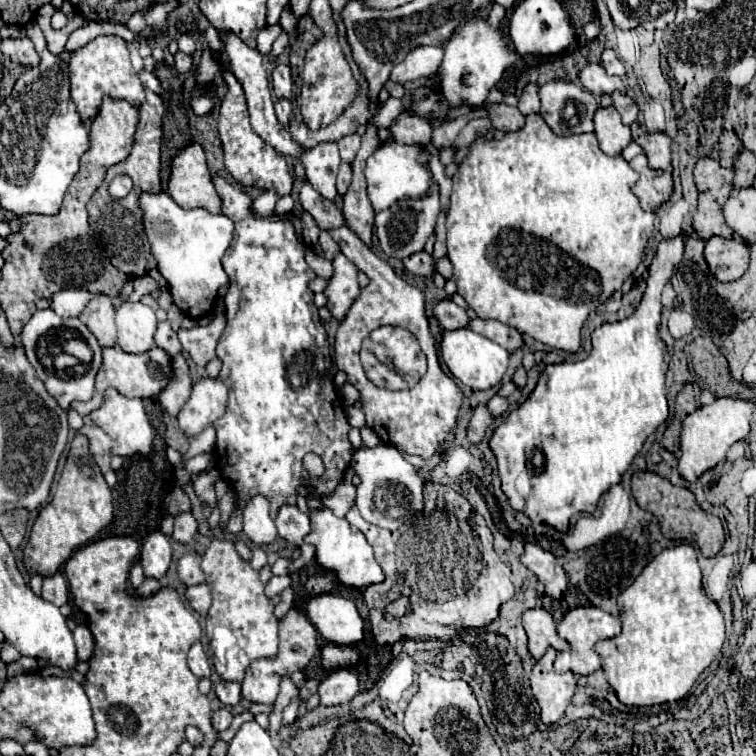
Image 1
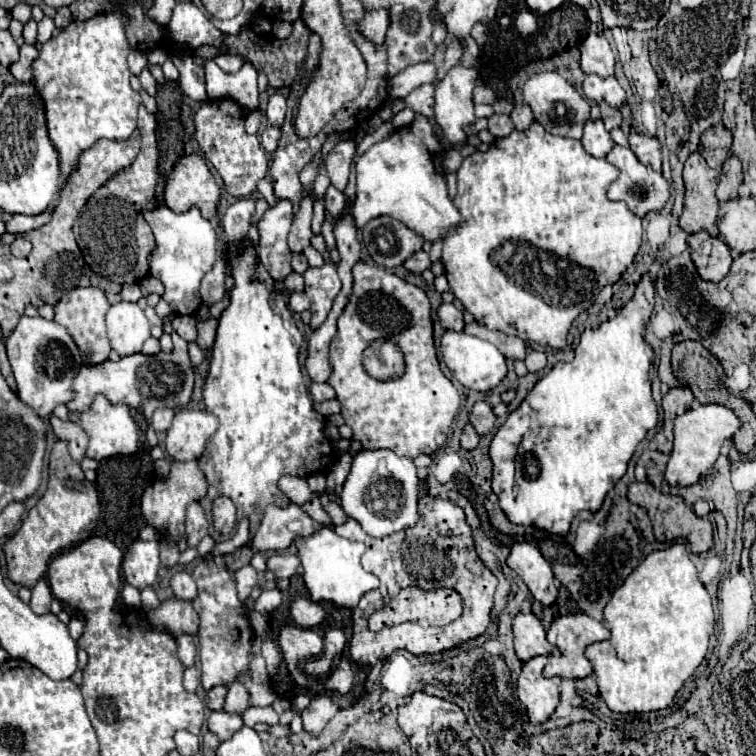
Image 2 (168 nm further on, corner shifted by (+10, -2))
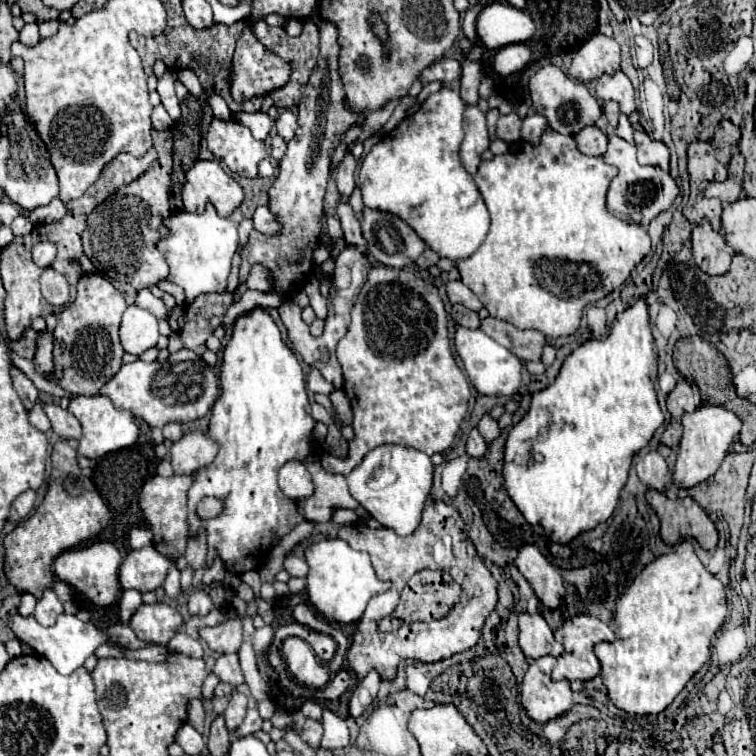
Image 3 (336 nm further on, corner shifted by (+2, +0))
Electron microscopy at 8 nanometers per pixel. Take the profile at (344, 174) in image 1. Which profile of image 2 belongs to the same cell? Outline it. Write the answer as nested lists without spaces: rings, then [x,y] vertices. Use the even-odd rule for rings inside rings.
[[[329,186],[327,192],[325,192],[325,206],[327,206],[327,212],[339,220],[339,216],[345,212],[347,204],[345,204],[345,194],[339,192],[335,186]]]

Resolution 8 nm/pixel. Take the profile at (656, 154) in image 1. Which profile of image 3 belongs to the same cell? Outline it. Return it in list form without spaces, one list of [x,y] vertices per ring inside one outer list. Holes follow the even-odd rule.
[[[635,132],[637,160],[641,164],[653,164],[663,170],[669,168],[669,148],[663,142],[651,140],[645,132]]]

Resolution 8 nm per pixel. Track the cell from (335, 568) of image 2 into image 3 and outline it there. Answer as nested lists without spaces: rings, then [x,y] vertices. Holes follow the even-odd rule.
[[[339,538],[311,544],[305,552],[305,560],[309,564],[309,574],[307,574],[309,602],[329,622],[337,622],[337,624],[357,622],[363,616],[369,600],[391,588],[389,582],[381,582],[375,576],[367,552],[353,550],[345,540]]]

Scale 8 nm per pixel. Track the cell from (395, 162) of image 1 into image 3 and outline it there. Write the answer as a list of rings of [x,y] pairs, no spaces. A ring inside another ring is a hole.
[[[441,88],[431,94],[421,108],[407,116],[399,126],[387,132],[365,156],[359,170],[359,188],[363,192],[363,204],[367,208],[397,214],[405,220],[419,238],[439,254],[439,258],[449,258],[451,262],[469,258],[485,240],[489,232],[489,210],[479,194],[473,176],[463,168],[459,158],[459,146],[463,142],[463,112],[465,104],[461,96],[449,88]]]

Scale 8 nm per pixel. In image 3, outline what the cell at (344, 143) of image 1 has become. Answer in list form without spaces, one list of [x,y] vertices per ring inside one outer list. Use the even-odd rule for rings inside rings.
[[[351,152],[345,154],[345,158],[341,160],[341,164],[337,166],[337,190],[339,194],[345,194],[345,196],[351,196],[351,192],[355,190],[355,158],[351,156]]]

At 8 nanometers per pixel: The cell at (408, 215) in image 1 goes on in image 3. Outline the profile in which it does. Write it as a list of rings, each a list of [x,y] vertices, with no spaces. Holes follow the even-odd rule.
[[[363,208],[361,232],[363,232],[363,238],[367,240],[369,254],[375,260],[379,260],[383,266],[405,268],[407,264],[413,264],[421,256],[421,250],[425,250],[425,242],[415,234],[415,230],[409,224],[405,224],[399,216],[391,214],[391,212]]]

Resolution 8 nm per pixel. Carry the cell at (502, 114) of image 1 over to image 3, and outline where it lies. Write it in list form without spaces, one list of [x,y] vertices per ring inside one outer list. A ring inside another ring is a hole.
[[[513,112],[513,114],[505,114],[497,120],[497,128],[495,128],[495,138],[505,140],[507,144],[513,144],[521,138],[521,118]]]

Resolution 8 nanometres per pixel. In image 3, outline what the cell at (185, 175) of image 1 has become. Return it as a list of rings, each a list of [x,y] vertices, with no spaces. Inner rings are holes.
[[[197,160],[185,178],[181,194],[185,212],[201,214],[205,204],[213,204],[217,214],[231,216],[245,198],[239,182],[221,168],[219,160]]]

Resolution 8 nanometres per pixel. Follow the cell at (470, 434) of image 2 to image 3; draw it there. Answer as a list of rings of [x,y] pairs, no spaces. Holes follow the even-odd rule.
[[[473,428],[473,430],[469,432],[469,438],[467,438],[467,456],[471,456],[471,458],[481,458],[481,456],[485,454],[485,450],[487,450],[487,444],[485,444],[483,436],[479,434],[477,428]]]

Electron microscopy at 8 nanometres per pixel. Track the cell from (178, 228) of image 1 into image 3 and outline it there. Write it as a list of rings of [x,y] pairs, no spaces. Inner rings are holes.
[[[207,206],[203,214],[179,212],[167,218],[163,224],[169,228],[171,236],[159,240],[157,248],[169,266],[167,280],[185,290],[187,304],[191,304],[203,292],[223,292],[227,288],[233,254],[239,246],[237,224],[229,218],[221,218],[213,206]]]

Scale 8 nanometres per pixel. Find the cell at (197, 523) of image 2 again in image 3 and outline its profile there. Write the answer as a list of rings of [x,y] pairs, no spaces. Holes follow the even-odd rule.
[[[197,532],[197,536],[187,542],[187,552],[185,552],[187,566],[191,566],[193,572],[199,570],[199,568],[203,568],[205,566],[205,554],[207,554],[205,532]]]

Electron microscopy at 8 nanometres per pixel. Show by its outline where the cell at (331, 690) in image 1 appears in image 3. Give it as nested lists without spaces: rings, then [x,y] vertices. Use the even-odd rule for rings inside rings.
[[[305,720],[303,730],[301,730],[299,736],[311,748],[319,748],[319,742],[321,742],[321,736],[323,736],[323,724],[315,722],[315,720]]]

